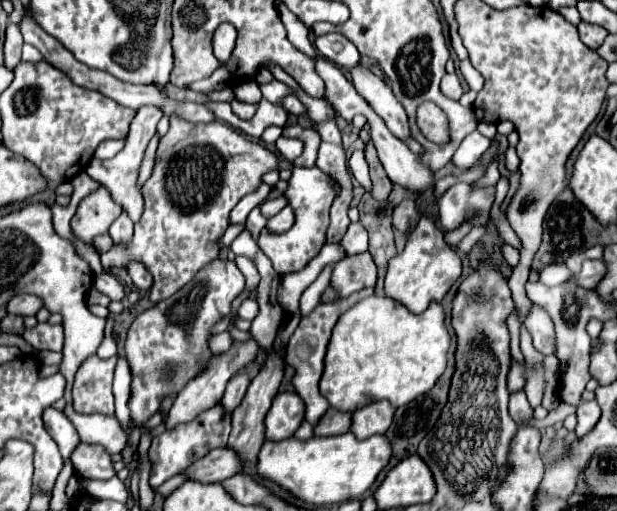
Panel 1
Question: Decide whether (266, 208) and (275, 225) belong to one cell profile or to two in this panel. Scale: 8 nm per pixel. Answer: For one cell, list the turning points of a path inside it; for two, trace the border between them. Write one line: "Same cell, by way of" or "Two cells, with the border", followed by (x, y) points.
Two cells, with the border (268, 220), (277, 215), (286, 205), (288, 205), (288, 203)

